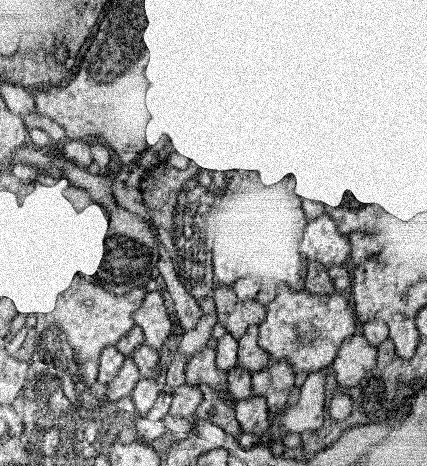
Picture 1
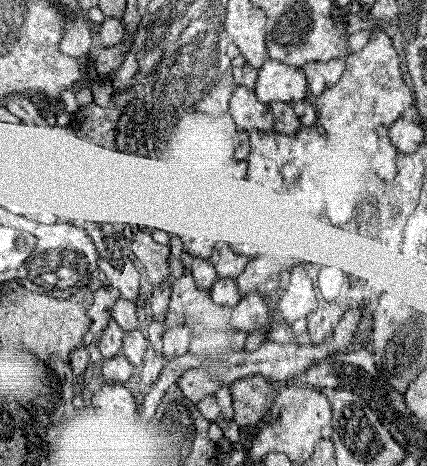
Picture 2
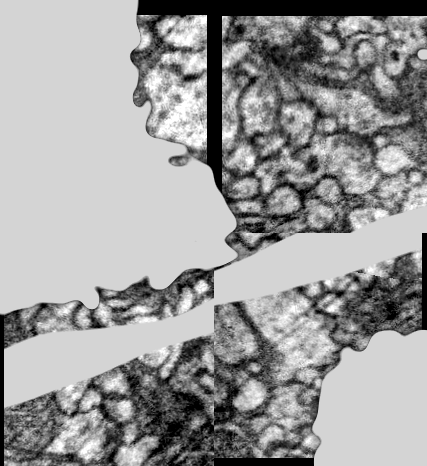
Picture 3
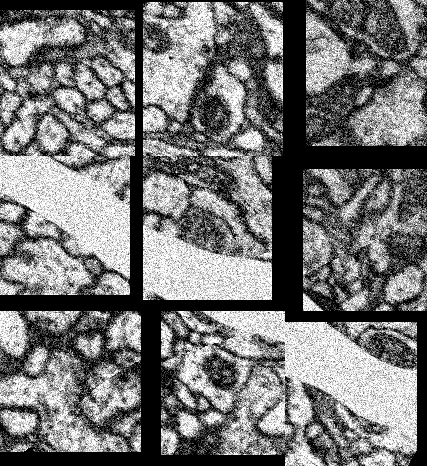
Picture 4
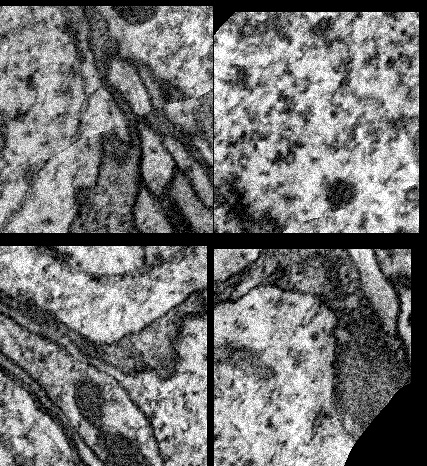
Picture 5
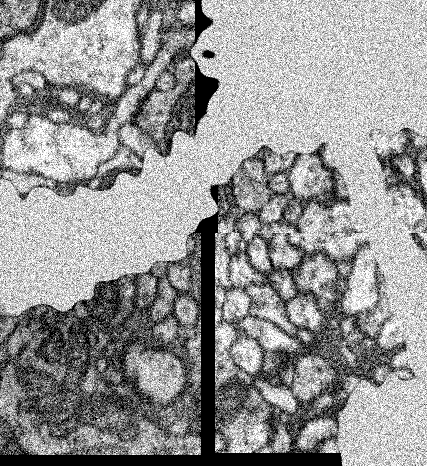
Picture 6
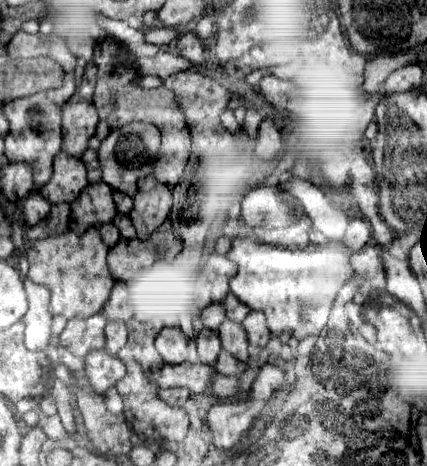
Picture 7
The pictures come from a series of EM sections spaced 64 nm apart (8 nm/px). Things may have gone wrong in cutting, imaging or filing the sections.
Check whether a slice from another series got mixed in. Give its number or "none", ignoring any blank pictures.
5

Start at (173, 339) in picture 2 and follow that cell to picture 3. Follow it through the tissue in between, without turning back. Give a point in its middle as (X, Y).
(283, 201)

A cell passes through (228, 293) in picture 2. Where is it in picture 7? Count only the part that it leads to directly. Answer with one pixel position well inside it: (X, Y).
(115, 333)

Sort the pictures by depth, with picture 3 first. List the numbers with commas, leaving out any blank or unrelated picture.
3, 7, 4, 6, 1, 2

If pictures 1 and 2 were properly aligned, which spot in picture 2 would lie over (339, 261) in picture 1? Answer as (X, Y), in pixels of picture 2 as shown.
(300, 100)

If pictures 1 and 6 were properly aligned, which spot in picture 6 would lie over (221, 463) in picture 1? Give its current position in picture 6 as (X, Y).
(255, 349)

